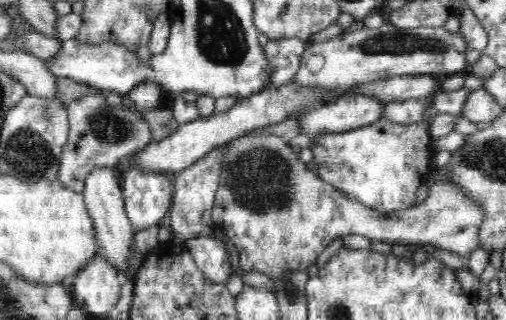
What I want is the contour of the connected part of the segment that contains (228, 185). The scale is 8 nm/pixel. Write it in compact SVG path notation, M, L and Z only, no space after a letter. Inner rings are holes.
M262 134L238 137L230 141L230 146L222 148L223 174L212 206L212 220L222 230L223 238L236 247L240 269L265 273L275 281L287 270L305 271L308 266L316 265L318 256L330 242L348 234L360 234L371 241L387 241L391 244L426 243L467 258L474 249L480 247L478 232L484 222L484 209L460 187L450 183L451 171L448 164L439 169L440 180L429 188L423 203L381 213L322 182L318 175L306 169L306 164L298 156L298 149L290 147L282 136Z

